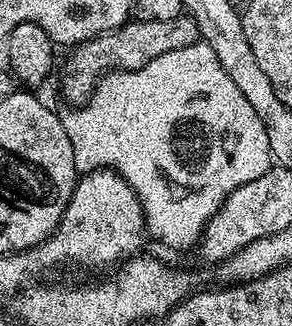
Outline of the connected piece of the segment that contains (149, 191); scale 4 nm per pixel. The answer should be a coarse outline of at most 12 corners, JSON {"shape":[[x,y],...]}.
{"shape":[[199,41],[63,114],[146,231],[199,242],[271,168],[267,120]]}

